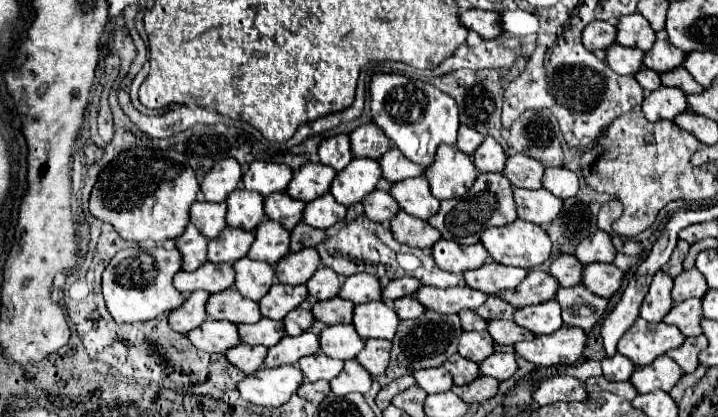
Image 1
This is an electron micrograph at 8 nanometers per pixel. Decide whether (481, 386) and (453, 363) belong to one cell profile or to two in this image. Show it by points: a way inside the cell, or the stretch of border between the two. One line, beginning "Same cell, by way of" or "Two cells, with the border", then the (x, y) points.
Two cells, with the border (453, 385), (466, 385), (466, 383), (474, 381), (474, 379), (476, 377), (479, 377), (481, 374)

